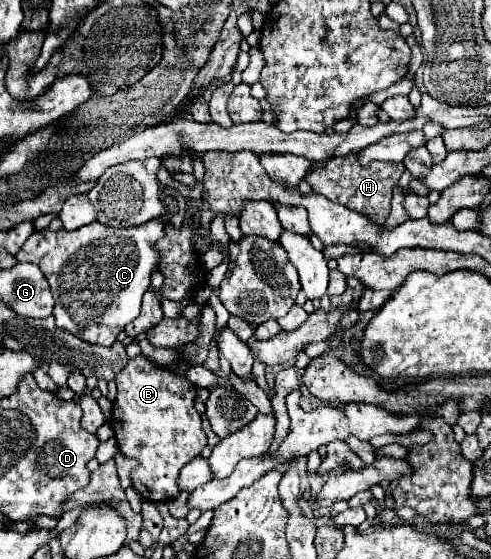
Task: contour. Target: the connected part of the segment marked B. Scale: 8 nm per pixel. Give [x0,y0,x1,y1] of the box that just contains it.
[112,355,206,501]

